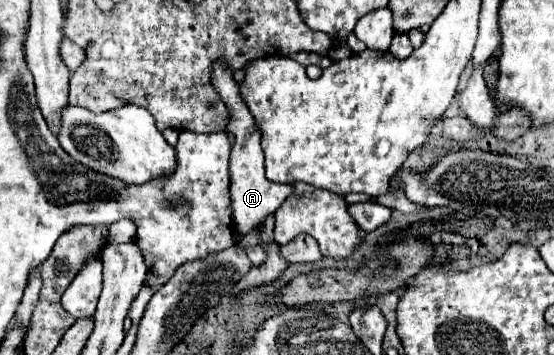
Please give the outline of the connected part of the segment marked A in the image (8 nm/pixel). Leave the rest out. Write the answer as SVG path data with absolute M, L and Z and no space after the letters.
M216 61L214 69L212 69L212 83L218 89L222 101L226 103L232 121L228 125L228 131L232 131L236 135L236 143L232 145L232 157L230 157L230 185L228 185L228 193L230 193L230 209L232 209L232 221L236 225L236 231L246 235L254 229L260 229L262 223L266 221L268 215L274 215L276 209L284 203L284 199L290 193L290 185L280 185L274 181L268 181L264 175L264 153L260 147L260 131L254 123L254 117L250 115L248 107L242 103L240 93L238 93L238 85L232 79L232 71L224 61Z

